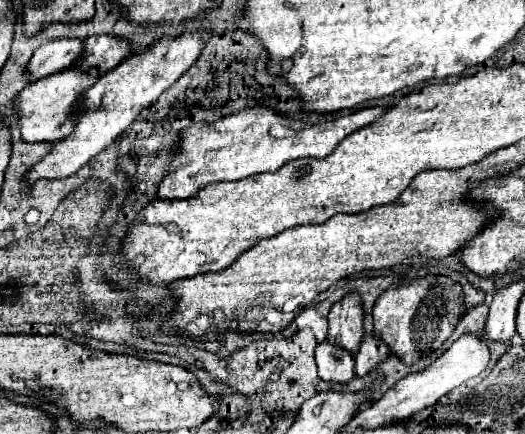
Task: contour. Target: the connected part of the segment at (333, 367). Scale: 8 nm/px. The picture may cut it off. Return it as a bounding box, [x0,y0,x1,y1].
[316,341,354,383]

